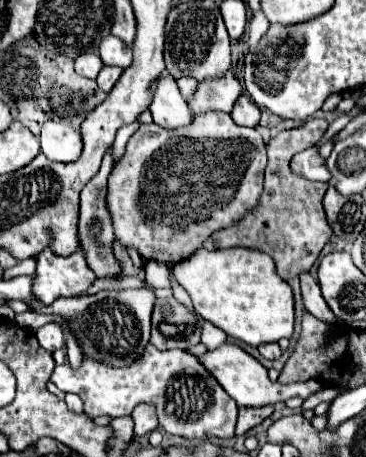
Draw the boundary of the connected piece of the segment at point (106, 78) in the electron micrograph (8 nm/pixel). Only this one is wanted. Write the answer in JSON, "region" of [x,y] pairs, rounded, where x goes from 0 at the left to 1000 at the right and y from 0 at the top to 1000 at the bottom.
{"region":[[[281,147],[276,151],[276,160],[265,164],[265,182],[270,182],[270,190],[287,199],[287,204],[298,204],[303,195],[309,195],[309,186],[320,182],[320,173],[331,168],[331,160],[336,160],[336,151],[320,151],[320,147]]]}

